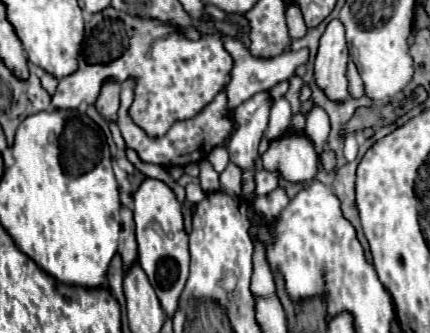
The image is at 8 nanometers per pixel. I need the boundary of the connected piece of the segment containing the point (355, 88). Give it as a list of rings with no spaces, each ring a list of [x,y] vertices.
[[[352,61],[347,66],[347,77],[349,82],[348,90],[351,97],[360,98],[364,94],[363,82]]]

